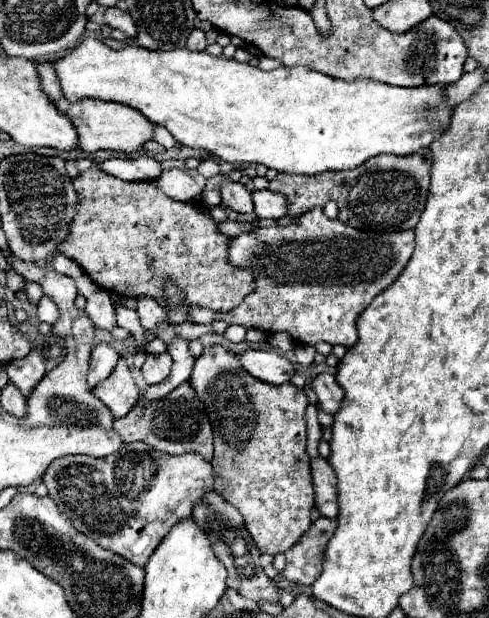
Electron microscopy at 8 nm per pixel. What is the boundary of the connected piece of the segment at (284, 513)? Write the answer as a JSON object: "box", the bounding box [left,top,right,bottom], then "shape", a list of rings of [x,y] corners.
{"box":[189,345,315,553],"shape":[[[209,345],[203,349],[195,361],[189,383],[205,403],[213,425],[215,457],[211,465],[215,473],[215,491],[241,511],[245,527],[261,553],[285,553],[309,529],[311,509],[315,507],[309,455],[305,451],[305,409],[309,405],[305,391],[293,383],[279,387],[263,385],[263,381],[251,377],[245,369],[235,369],[235,353],[221,345]]]}

